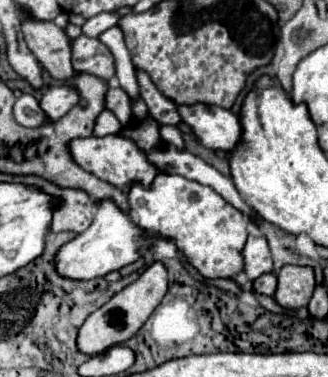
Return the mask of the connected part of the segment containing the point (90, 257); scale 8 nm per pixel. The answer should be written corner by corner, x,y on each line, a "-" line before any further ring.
104,200
96,208
92,226
86,232
72,238
70,242
66,242
64,246
60,246
60,250
54,256
56,272
62,278
70,278
70,280
92,280
98,276
106,276
108,272
120,270
122,266
138,260
142,252
152,246
152,242
154,238
144,230
140,230
126,212
122,212
114,202

